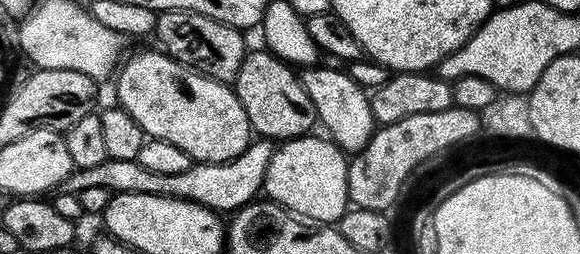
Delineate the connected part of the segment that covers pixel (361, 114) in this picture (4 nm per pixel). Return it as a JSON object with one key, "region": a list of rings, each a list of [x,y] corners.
{"region":[[[313,65],[311,68],[304,68],[299,71],[300,83],[306,88],[306,92],[310,96],[310,100],[314,100],[314,108],[316,109],[316,117],[319,125],[325,126],[329,130],[331,141],[335,142],[341,150],[345,152],[355,152],[368,144],[368,141],[374,133],[374,119],[372,109],[368,103],[369,95],[364,94],[364,90],[347,74],[344,70],[335,70],[332,66]]]}

